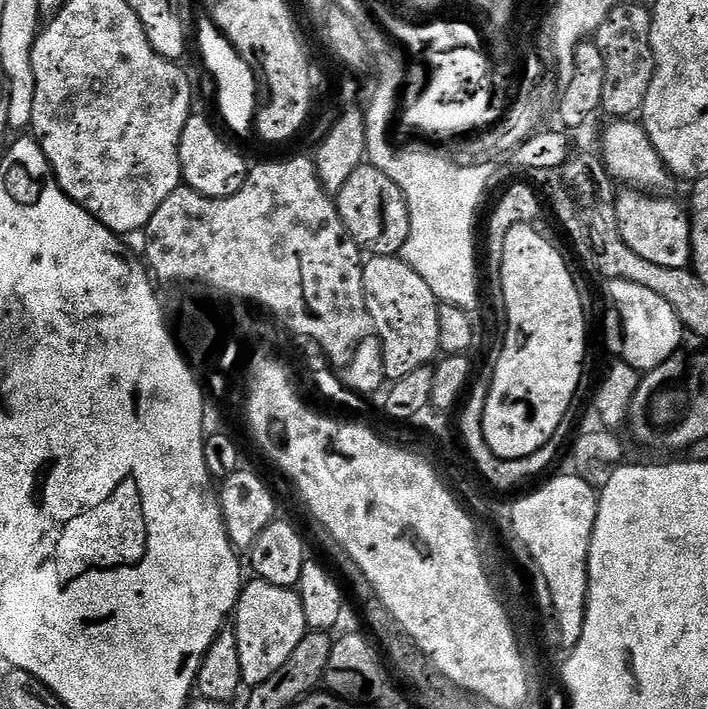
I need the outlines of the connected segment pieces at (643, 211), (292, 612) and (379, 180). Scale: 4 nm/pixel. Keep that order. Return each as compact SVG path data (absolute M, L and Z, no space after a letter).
M624 190L624 193L617 195L615 199L618 230L626 246L630 246L630 250L634 250L638 258L646 258L646 262L654 262L654 266L663 268L688 268L691 265L692 226L689 213L685 209L683 212L674 201L668 200L672 198L665 198L660 194L649 194L643 190Z
M249 579L240 589L240 597L236 603L234 613L234 627L238 638L238 659L242 662L242 678L244 684L255 686L266 682L274 670L286 666L286 658L294 654L298 642L310 631L306 622L306 610L302 610L302 598L296 588L283 588L282 586L270 586L265 580Z
M367 162L361 164L358 170L354 170L354 174L350 174L344 180L343 186L338 189L335 202L346 230L361 249L376 248L372 250L378 250L381 256L396 256L403 253L406 242L410 238L410 210L403 190L393 180L386 178L386 174L382 174L382 170L378 170L373 164Z

